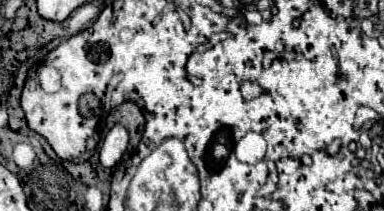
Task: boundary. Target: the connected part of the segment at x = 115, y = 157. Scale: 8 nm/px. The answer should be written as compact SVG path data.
M114 124L100 146L100 164L104 168L115 167L122 160L127 146L128 132L126 132L126 128L120 124Z

